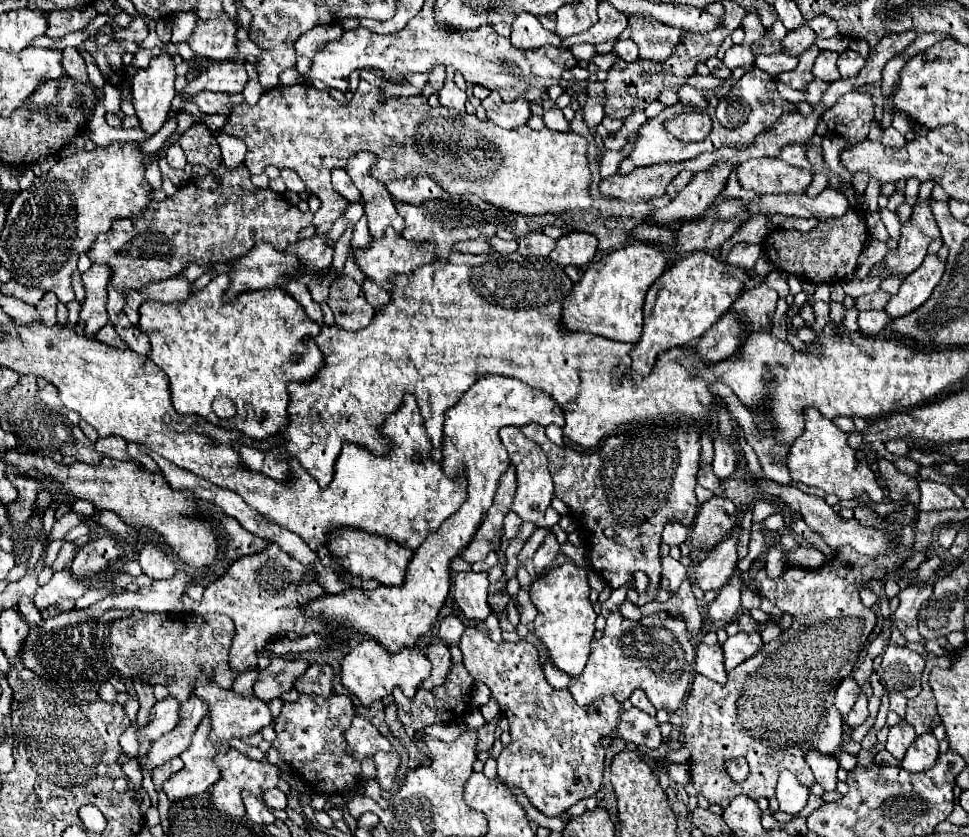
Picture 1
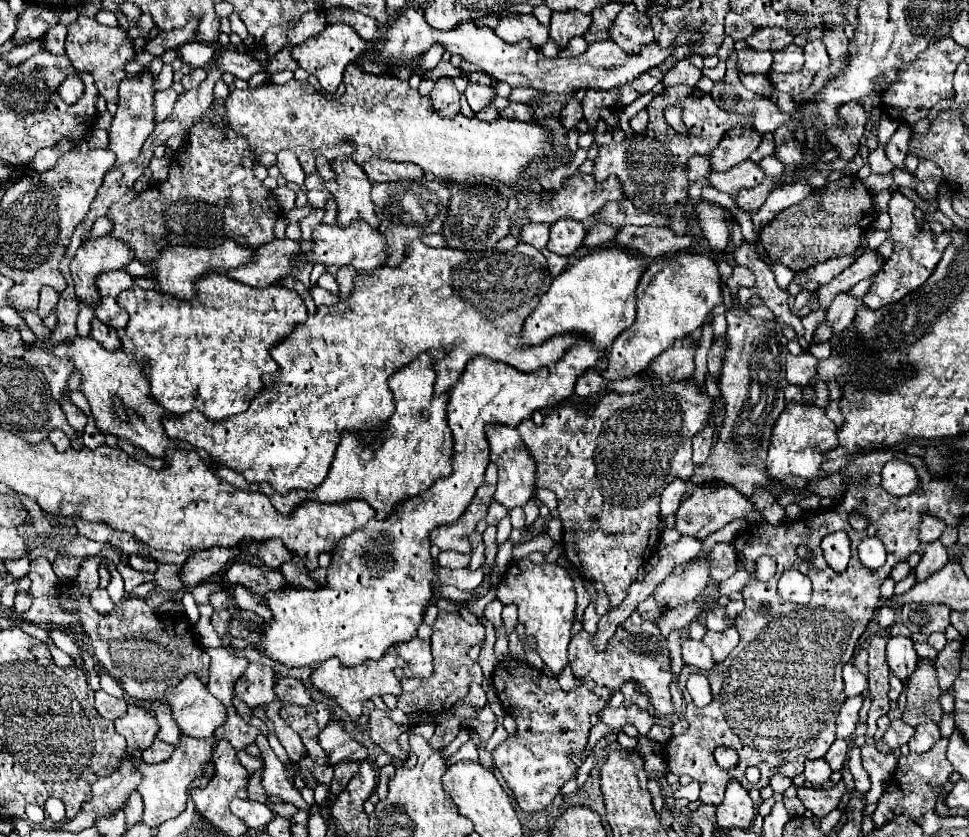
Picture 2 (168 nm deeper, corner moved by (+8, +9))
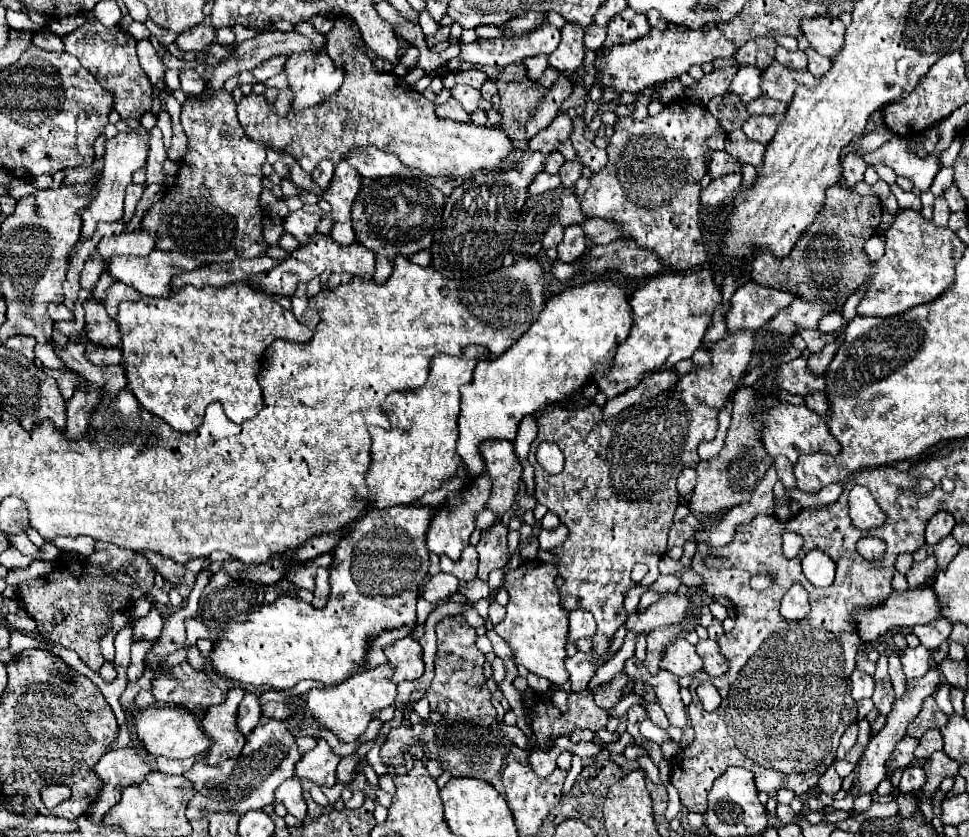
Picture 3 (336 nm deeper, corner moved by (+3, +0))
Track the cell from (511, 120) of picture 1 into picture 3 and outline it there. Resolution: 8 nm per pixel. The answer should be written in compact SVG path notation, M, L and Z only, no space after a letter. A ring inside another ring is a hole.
M455 86L455 88L451 88L451 98L461 102L463 110L471 114L477 110L477 102L481 98L481 92L471 88L471 86Z

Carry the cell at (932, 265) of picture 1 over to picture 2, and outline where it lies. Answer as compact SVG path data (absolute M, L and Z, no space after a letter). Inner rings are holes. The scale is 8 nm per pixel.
M898 191L892 193L892 199L888 203L888 213L892 222L888 233L895 246L894 253L886 259L886 265L876 275L872 289L864 295L864 303L870 309L880 309L894 301L900 301L904 295L918 289L932 275L944 249L950 245L950 235L946 231L942 235L934 235L932 231L924 231L922 226L918 226L917 219L912 215L912 209L914 203L910 199L906 199Z

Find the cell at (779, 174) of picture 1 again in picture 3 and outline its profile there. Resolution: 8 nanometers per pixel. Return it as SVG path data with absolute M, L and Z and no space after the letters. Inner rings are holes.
M723 174L713 178L707 188L701 190L701 204L705 206L721 206L729 196L739 192L741 174Z

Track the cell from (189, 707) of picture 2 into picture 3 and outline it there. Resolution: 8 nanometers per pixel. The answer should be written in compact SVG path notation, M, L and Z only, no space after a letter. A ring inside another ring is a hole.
M151 706L151 708L145 708L141 714L137 714L135 736L153 760L159 756L183 760L183 758L199 756L207 752L211 746L211 740L199 728L199 720L193 712L183 710L183 708L169 708L169 706L161 706L161 708Z

